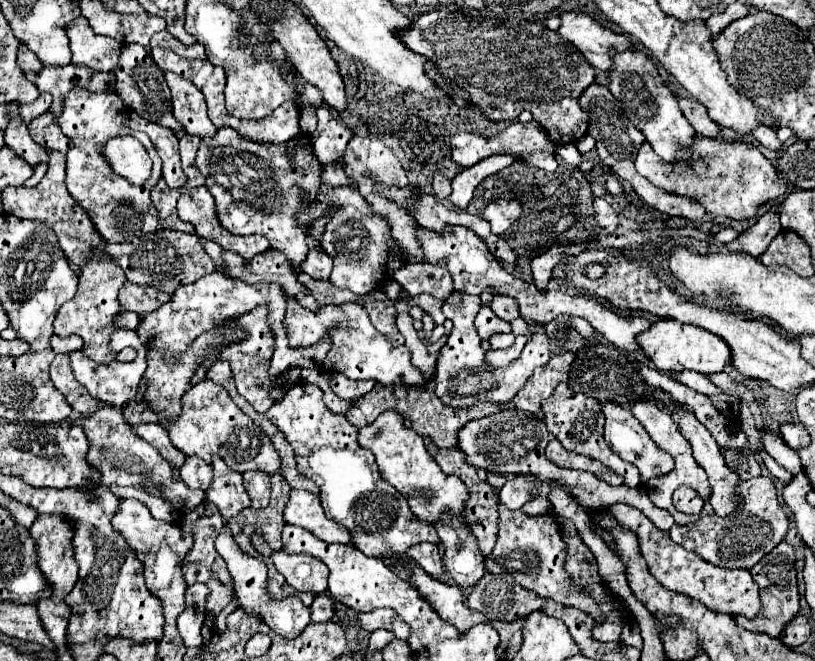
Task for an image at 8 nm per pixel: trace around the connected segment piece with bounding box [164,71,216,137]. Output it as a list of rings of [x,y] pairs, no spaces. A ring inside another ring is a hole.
[[[164,71],[164,79],[172,91],[174,117],[184,125],[184,131],[196,137],[214,137],[216,127],[208,119],[202,93],[190,81],[172,71]]]

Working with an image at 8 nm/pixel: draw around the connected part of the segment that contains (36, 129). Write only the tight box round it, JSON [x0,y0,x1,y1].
[28,113,72,153]

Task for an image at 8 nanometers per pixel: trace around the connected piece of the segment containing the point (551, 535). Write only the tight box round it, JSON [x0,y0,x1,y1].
[486,501,606,623]

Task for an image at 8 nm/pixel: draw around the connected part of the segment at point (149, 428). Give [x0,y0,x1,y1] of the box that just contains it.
[136,423,186,467]

